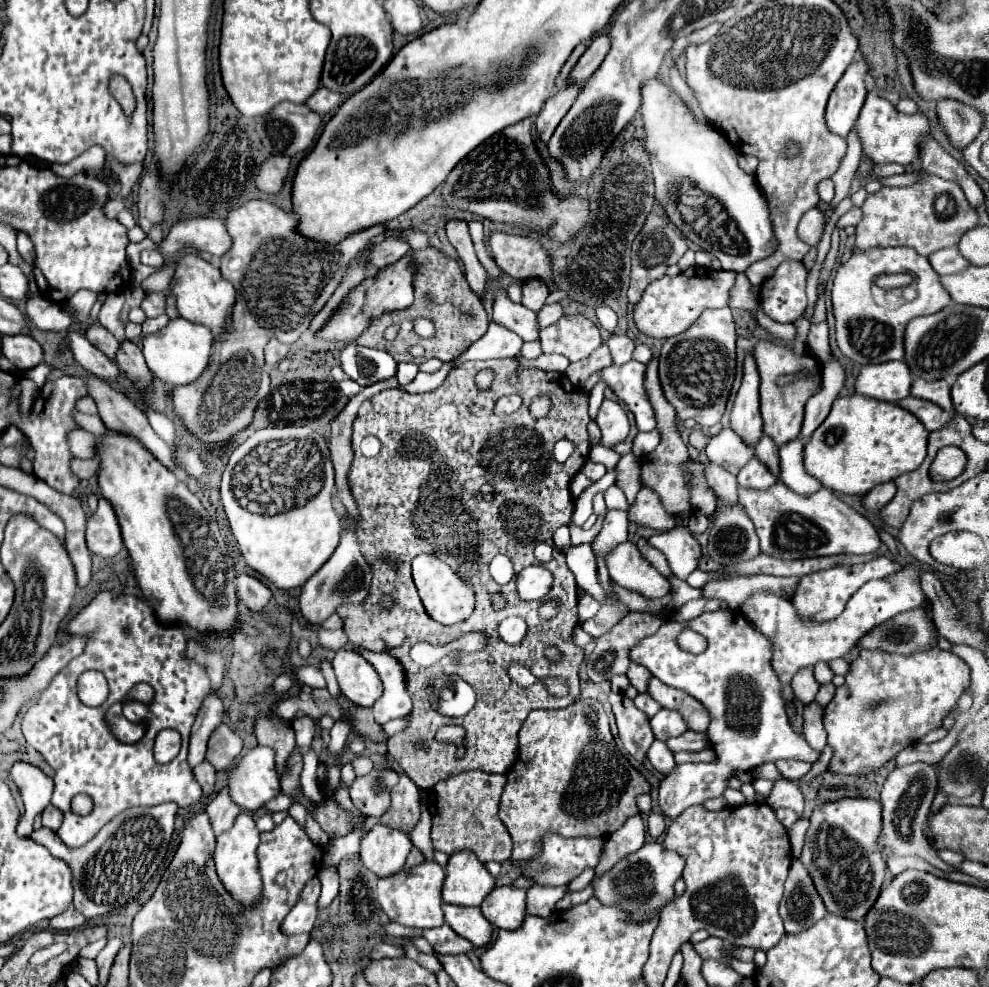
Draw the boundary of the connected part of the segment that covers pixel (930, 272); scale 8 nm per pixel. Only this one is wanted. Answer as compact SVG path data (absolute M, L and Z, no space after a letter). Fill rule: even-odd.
M886 247L886 249L858 251L846 263L838 267L838 273L832 283L836 343L848 359L860 365L902 359L904 357L904 329L908 321L920 315L932 315L944 309L948 303L950 303L950 295L940 285L940 275L932 269L930 261L918 255L914 249ZM882 273L912 273L914 279L903 288L884 291L877 285L872 287L874 279Z

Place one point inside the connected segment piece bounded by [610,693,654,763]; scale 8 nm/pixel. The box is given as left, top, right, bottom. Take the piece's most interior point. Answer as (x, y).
(634, 729)

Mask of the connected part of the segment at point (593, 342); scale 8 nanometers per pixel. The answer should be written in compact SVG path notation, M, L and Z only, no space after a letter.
M564 315L542 331L542 351L560 351L568 359L586 359L600 343L598 327L582 315Z

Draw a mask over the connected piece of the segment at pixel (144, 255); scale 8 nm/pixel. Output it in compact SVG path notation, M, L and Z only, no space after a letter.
M142 251L140 253L140 261L144 265L152 265L152 267L160 267L164 263L164 257L158 251Z

